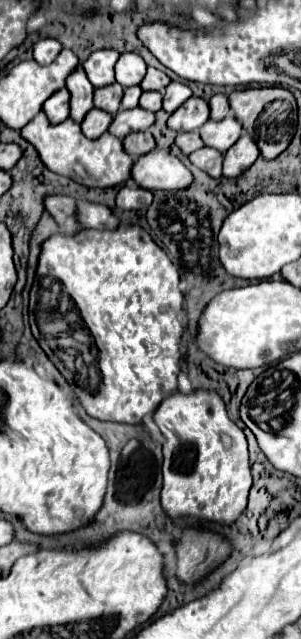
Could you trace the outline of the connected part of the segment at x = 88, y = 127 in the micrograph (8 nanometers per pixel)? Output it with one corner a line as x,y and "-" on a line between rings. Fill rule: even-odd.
92,108
92,110
86,114
84,122
82,122
82,132
84,132
84,136
86,136
86,138
98,138
98,136
102,136
104,132
108,132
110,120
114,120
110,114
106,114
106,112
98,110
98,108

